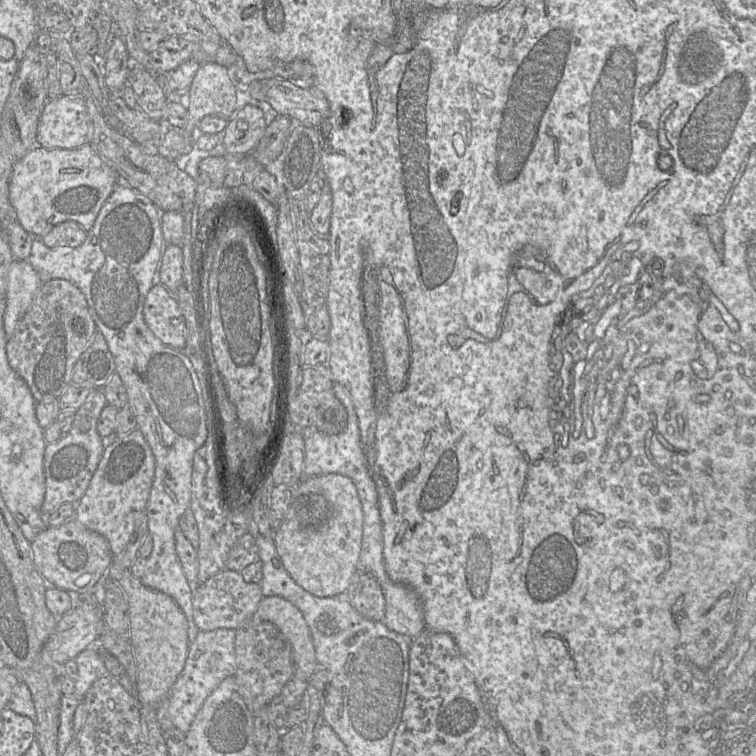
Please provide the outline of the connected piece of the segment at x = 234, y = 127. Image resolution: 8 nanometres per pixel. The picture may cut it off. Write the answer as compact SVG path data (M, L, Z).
M247 104L228 120L223 132L227 155L252 153L270 120L270 112L259 105Z

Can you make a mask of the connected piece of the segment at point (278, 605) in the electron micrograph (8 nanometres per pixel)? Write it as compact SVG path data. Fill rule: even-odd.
M281 596L263 597L257 610L252 616L253 620L269 621L273 623L282 633L283 637L290 644L292 649L295 673L293 676L304 677L309 680L318 669L315 647L310 633L310 629L301 611L290 601Z

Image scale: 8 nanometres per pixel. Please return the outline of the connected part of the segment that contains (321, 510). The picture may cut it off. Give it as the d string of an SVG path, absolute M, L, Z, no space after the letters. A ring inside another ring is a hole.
M342 474L302 477L293 490L286 517L274 531L281 561L292 579L309 593L332 597L345 593L358 569L363 512L353 481Z

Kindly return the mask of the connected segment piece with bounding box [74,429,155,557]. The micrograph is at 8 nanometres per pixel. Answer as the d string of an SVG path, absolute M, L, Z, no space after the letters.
M134 429L105 447L85 494L75 505L74 518L87 529L105 537L114 557L126 547L136 521L145 514L154 475L152 450L142 432Z

